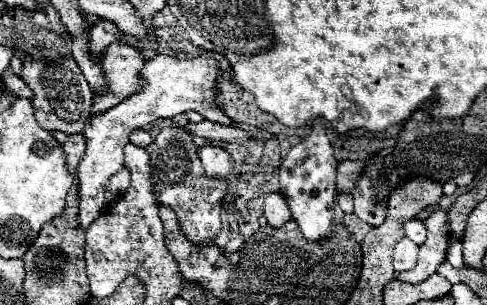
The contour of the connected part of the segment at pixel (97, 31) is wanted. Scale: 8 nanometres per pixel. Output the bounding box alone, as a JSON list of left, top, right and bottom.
[88,19,128,61]

